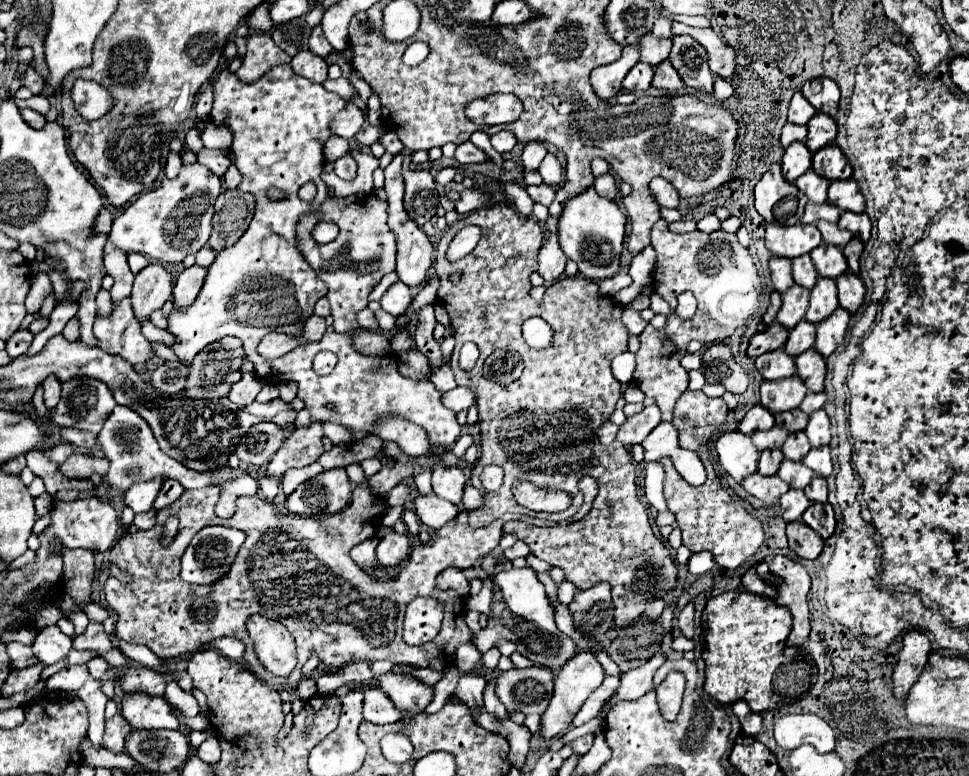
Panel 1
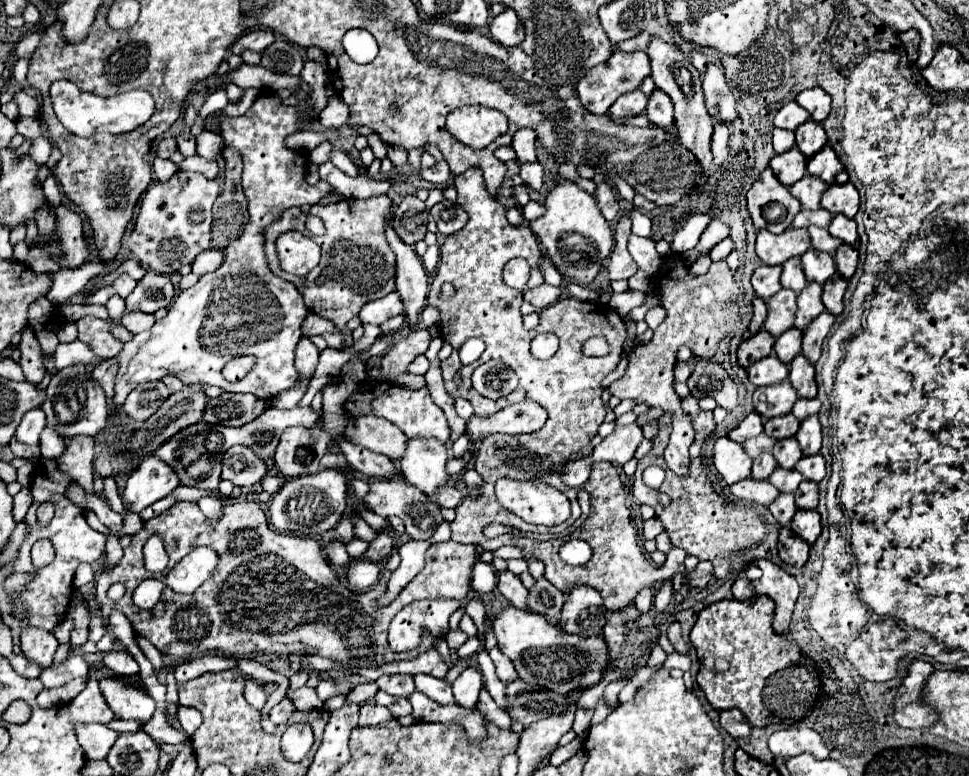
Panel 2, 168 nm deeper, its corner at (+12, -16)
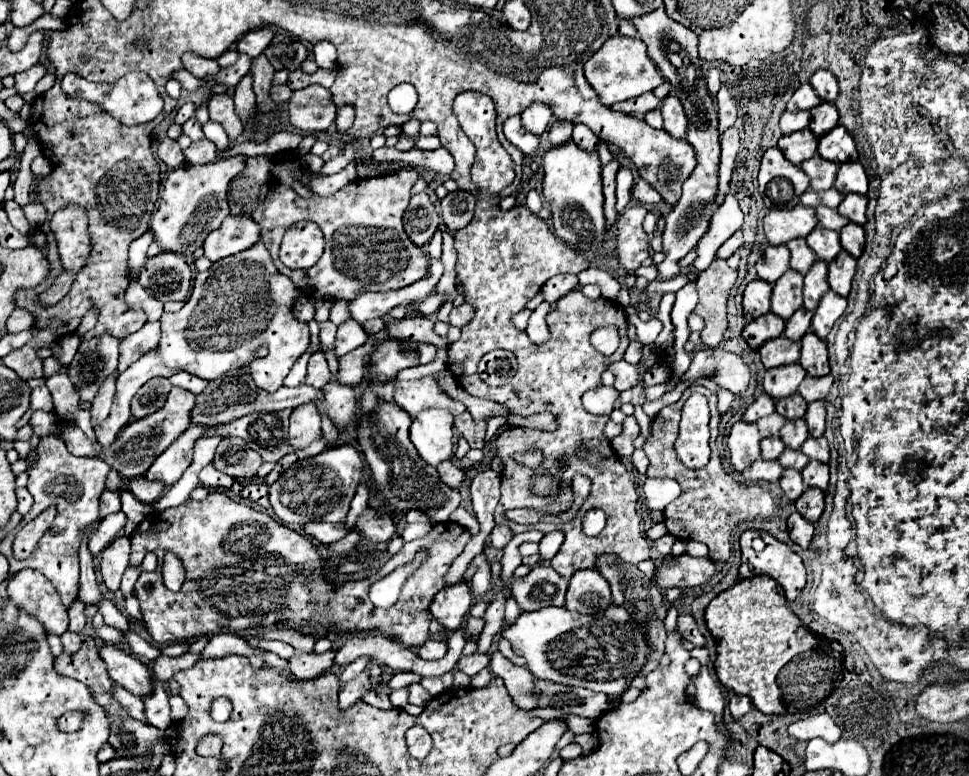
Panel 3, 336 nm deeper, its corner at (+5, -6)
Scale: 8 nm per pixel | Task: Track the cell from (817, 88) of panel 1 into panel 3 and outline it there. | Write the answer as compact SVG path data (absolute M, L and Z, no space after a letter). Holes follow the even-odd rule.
M819 70L811 76L809 84L813 86L813 90L817 92L817 96L823 100L823 102L835 102L837 94L839 94L839 88L837 88L837 78L829 72L829 70Z

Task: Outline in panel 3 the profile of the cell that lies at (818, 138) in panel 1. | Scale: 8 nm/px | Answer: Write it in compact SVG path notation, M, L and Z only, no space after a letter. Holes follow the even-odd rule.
M823 102L823 104L819 104L819 106L815 106L815 108L811 110L809 130L811 130L817 138L821 138L821 136L825 136L827 132L831 132L837 124L839 124L839 114L837 114L837 110L835 110L833 104Z

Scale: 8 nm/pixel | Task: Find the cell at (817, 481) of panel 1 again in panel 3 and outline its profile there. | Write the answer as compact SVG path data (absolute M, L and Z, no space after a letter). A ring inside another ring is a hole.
M809 462L807 468L803 468L801 472L805 486L809 488L819 488L819 490L827 490L829 484L829 466L827 464L819 464L819 462Z

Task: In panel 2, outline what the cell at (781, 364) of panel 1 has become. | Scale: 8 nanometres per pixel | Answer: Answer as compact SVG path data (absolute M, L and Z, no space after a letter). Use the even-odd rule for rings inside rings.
M770 354L748 368L748 378L754 386L778 384L786 376L788 376L788 364L784 364L776 354Z

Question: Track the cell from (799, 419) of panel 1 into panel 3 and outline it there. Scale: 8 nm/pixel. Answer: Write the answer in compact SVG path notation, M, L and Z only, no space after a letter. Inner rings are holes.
M799 394L777 400L775 402L775 410L777 414L781 414L785 420L799 420L805 416L807 410L807 402L803 402L803 398L799 398Z

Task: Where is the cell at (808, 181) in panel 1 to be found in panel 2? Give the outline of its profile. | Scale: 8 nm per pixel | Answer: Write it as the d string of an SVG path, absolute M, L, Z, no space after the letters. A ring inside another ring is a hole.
M806 174L802 180L798 180L796 184L790 186L790 192L794 198L798 198L802 202L802 208L818 210L820 198L826 188L828 188L828 184L824 184L824 180L816 180L816 176Z

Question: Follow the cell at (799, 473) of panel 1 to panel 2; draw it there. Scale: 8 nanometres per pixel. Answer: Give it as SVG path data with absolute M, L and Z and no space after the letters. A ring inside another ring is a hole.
M776 468L770 478L768 478L780 492L794 492L798 488L798 484L802 482L800 472L796 470L784 470L784 468Z

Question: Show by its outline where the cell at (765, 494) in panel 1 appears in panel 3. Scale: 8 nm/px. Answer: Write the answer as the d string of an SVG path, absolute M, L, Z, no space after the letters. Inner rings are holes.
M759 458L759 462L753 462L745 472L743 478L747 482L779 482L783 468L779 466L779 462L763 462Z

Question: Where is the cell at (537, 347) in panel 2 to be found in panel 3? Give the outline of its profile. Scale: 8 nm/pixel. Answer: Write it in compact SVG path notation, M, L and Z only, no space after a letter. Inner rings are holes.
M541 302L535 310L533 310L533 314L531 314L531 318L529 318L529 324L527 324L527 334L529 334L529 338L531 338L531 342L533 344L545 344L549 338L551 338L551 330L549 330L549 326L545 324L545 316L547 316L547 312L549 312L549 308L547 308L549 304L547 302Z

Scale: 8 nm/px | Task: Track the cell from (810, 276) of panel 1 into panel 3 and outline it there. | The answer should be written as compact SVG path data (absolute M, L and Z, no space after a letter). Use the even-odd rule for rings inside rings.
M797 238L797 240L791 240L789 244L787 244L787 248L789 248L789 252L791 252L791 268L793 270L797 270L799 274L807 274L809 272L809 268L811 268L811 264L815 262L815 254L813 254L813 250L807 246L807 242L801 238Z

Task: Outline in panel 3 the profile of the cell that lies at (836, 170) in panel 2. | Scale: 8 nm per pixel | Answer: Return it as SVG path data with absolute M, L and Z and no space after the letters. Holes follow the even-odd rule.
M837 126L833 132L819 138L819 150L817 152L821 158L827 158L835 164L857 162L857 158L859 158L855 142L843 126Z

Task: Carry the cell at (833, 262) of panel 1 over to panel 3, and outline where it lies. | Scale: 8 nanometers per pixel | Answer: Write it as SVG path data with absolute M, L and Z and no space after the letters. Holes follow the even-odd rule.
M817 226L817 230L807 236L807 244L815 252L815 256L825 262L831 262L841 252L839 234L833 230L823 230L823 226Z

